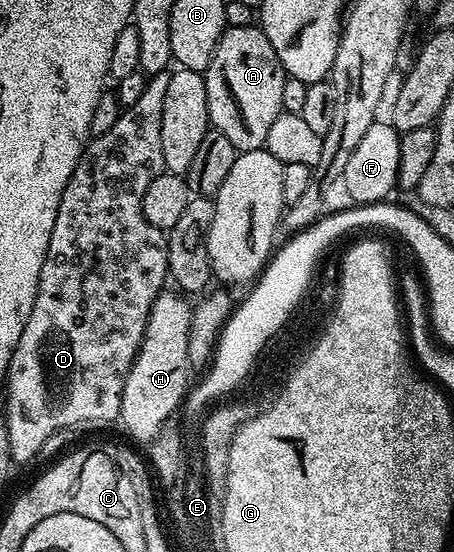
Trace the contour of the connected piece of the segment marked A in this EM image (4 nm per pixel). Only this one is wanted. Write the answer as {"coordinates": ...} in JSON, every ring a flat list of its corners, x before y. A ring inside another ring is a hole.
{"coordinates":[[262,26,227,27,203,76,209,101,210,126,233,141,236,152,257,151,266,144,269,128,282,115,281,93,288,74,269,45]]}

